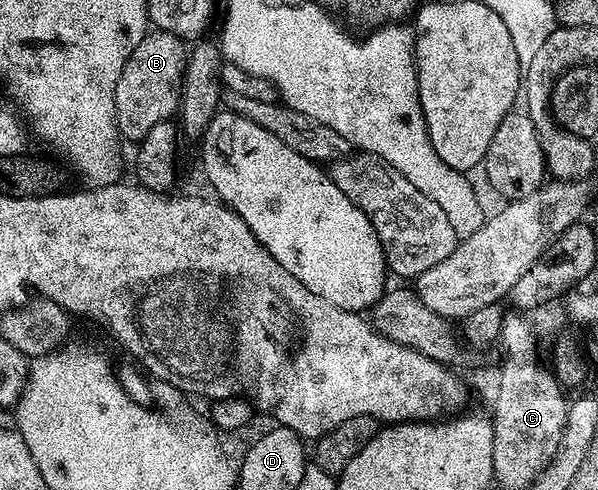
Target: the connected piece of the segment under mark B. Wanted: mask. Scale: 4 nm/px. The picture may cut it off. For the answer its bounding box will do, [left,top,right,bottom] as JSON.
[115,31,187,143]

